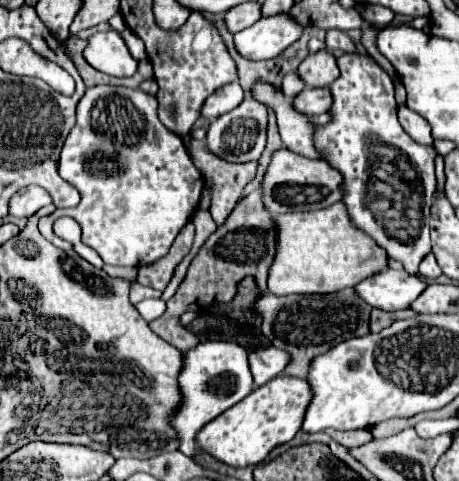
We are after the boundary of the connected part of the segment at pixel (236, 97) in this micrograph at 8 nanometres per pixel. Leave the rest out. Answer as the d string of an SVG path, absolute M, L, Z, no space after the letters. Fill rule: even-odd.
M239 82L221 86L219 90L215 90L215 92L207 98L207 102L203 104L201 116L207 116L209 120L215 120L215 118L231 112L233 108L237 108L243 100L245 100L245 92L243 92L243 88L239 86Z

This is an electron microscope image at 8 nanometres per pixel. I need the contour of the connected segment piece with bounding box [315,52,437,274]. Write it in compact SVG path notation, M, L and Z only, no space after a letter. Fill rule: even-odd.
M343 54L337 58L341 76L329 86L333 94L333 122L315 132L315 144L325 160L335 166L347 182L347 198L343 198L347 212L355 226L371 234L379 246L383 246L393 260L403 262L409 274L415 274L421 260L431 252L429 240L429 208L435 180L435 150L431 146L417 144L397 122L397 102L393 96L393 78L367 54Z

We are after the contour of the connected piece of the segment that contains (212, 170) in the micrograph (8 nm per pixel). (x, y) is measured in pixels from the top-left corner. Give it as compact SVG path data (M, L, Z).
M187 138L187 146L189 146L189 152L191 152L191 158L193 162L199 166L201 174L205 176L205 180L209 180L213 184L213 200L211 200L211 216L215 220L217 226L221 226L225 222L225 218L231 214L231 210L237 206L237 202L243 198L243 190L245 186L255 178L255 172L257 172L257 166L259 162L243 162L243 164L237 164L237 162L227 162L219 156L215 156L203 140L193 140L193 138Z

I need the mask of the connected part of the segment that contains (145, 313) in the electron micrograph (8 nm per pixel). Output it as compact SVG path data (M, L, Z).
M143 300L137 304L137 310L141 312L141 316L151 322L155 318L160 317L166 309L166 303L163 300Z

